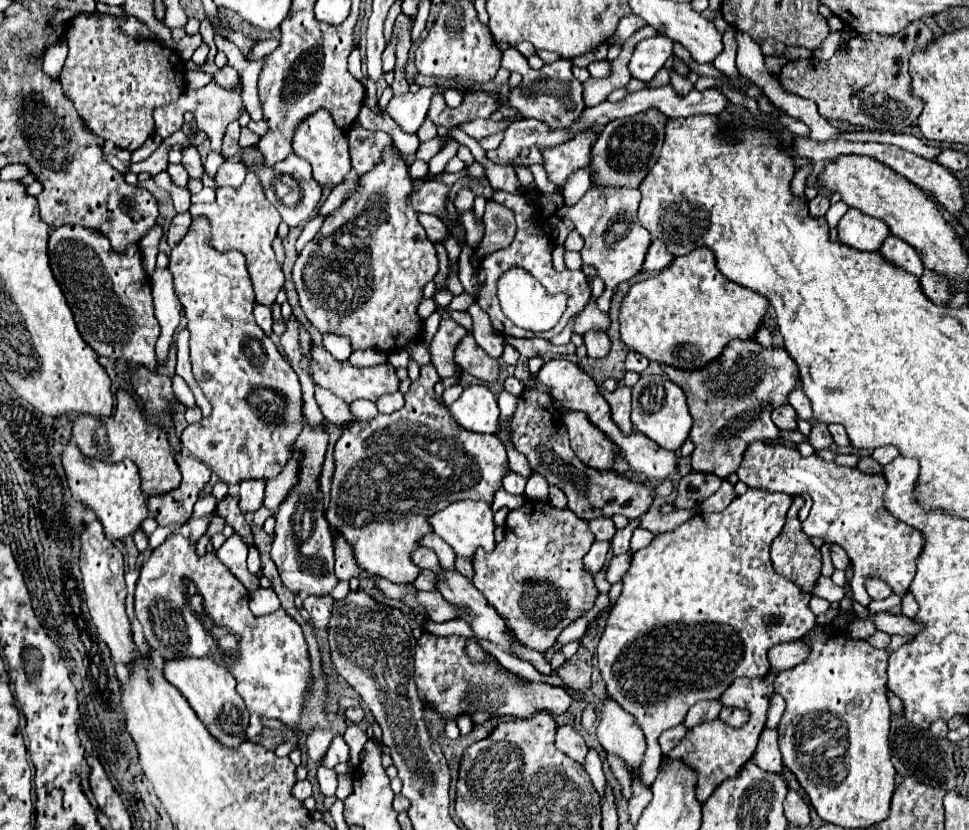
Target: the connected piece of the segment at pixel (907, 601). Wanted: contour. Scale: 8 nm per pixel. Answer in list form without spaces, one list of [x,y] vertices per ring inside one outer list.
[[[908,590],[906,594],[902,594],[902,604],[900,604],[900,610],[902,610],[902,614],[904,616],[916,616],[916,612],[918,612],[918,604],[916,604],[916,600],[912,598],[912,592]]]

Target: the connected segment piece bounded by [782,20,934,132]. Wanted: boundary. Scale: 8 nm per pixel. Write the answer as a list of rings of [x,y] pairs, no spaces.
[[[910,22],[894,36],[858,34],[846,48],[826,60],[796,60],[782,68],[782,86],[818,106],[818,114],[826,120],[844,120],[878,132],[902,132],[920,116],[924,102],[912,96],[908,60],[914,52],[924,50],[934,40],[932,30],[922,22]]]

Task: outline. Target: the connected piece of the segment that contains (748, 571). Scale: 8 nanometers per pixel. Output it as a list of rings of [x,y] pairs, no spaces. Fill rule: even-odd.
[[[748,490],[734,498],[726,510],[710,516],[694,516],[676,532],[658,534],[646,548],[632,556],[622,594],[610,610],[598,642],[598,668],[608,694],[636,718],[646,736],[648,748],[640,766],[640,782],[644,786],[654,782],[662,764],[658,736],[664,730],[682,724],[686,712],[698,700],[718,700],[734,678],[766,676],[770,670],[766,652],[774,644],[802,638],[816,624],[816,616],[808,608],[810,594],[776,574],[768,556],[772,540],[782,532],[790,504],[792,496],[788,494]],[[770,616],[778,616],[780,624],[768,628],[766,618]]]

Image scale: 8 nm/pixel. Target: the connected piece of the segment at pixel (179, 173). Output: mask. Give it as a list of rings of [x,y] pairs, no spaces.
[[[172,164],[172,166],[168,166],[166,172],[170,174],[172,184],[176,184],[176,186],[184,186],[184,182],[188,182],[188,172],[186,172],[184,166],[180,166],[180,164]]]

